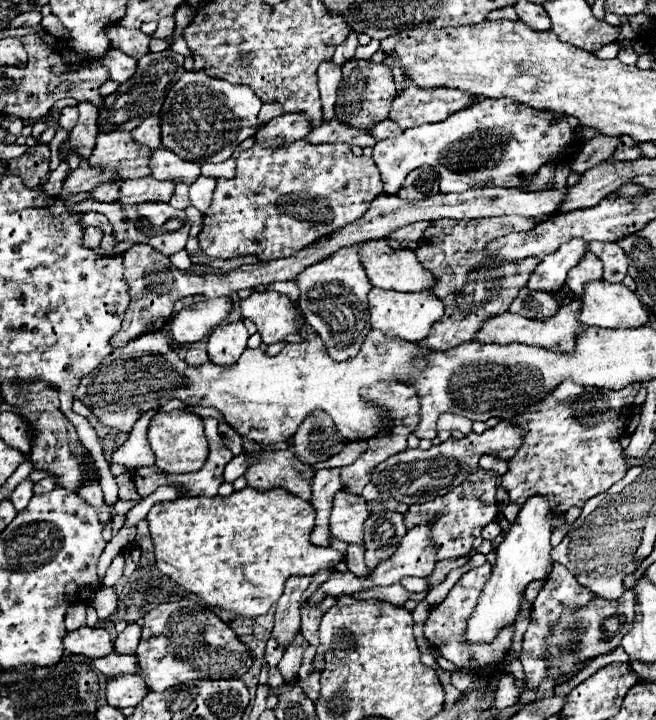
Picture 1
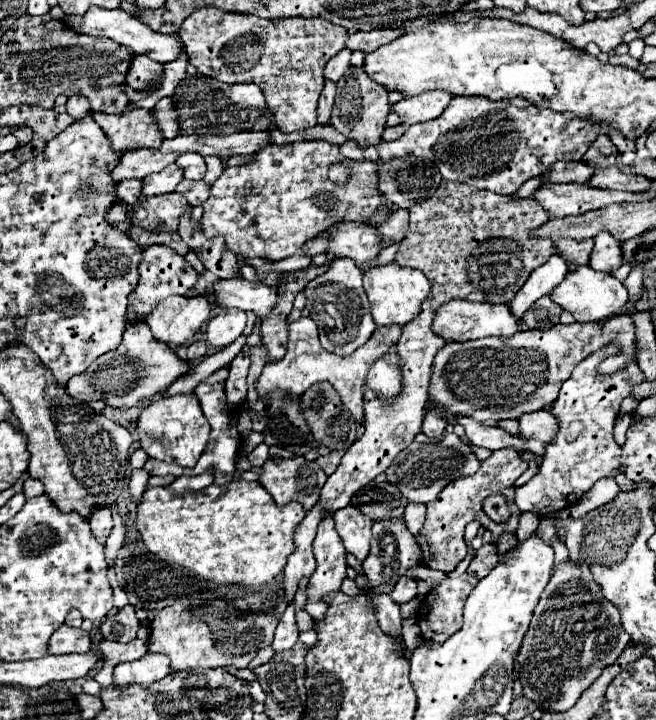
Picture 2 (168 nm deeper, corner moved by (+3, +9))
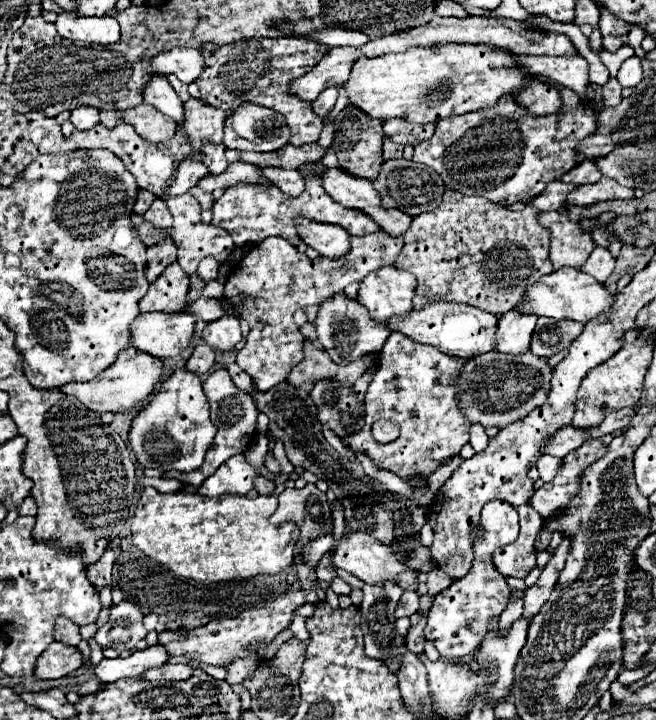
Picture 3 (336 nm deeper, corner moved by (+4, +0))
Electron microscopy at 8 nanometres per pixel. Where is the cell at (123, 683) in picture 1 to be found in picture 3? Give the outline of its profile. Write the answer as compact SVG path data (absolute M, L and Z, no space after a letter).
M163 664L159 668L151 668L147 672L143 672L141 680L147 682L173 682L173 680L187 680L193 674L193 668L187 664Z

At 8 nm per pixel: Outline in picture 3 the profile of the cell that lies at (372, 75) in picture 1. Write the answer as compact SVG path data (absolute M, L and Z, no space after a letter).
M347 106L341 110L341 114L335 120L335 138L331 148L335 150L339 158L339 166L355 176L363 176L373 180L383 164L381 148L383 148L383 122L381 120L369 120L367 114L359 112L355 106Z

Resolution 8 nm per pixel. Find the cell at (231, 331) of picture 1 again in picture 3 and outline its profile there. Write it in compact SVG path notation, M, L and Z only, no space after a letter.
M225 314L219 320L213 320L203 330L203 340L221 352L229 352L235 348L237 342L241 342L241 328L239 318L233 314Z

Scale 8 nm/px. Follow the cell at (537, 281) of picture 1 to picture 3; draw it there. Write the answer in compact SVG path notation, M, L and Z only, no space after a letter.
M519 306L511 308L511 312L499 318L495 350L507 352L507 354L527 352L531 334L535 330L535 322L537 322L537 316L523 316L519 312Z

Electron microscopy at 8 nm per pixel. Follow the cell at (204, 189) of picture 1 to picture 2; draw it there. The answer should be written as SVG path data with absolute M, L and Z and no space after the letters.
M206 157L206 165L208 165L208 171L206 171L206 175L204 175L204 181L206 181L208 185L212 185L212 183L222 175L222 171L224 171L222 159L220 159L220 157Z

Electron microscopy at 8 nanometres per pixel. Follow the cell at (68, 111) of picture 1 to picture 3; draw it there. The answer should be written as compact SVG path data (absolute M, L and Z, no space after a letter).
M79 106L79 108L71 110L71 122L77 130L89 130L95 124L99 124L99 110L95 110L91 106Z

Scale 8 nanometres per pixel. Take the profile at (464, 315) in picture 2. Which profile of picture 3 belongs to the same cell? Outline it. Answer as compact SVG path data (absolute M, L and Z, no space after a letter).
M433 302L423 306L421 310L413 310L411 316L403 320L391 320L387 324L389 330L399 330L407 334L409 338L421 342L421 344L431 344L439 348L447 356L455 356L459 360L473 358L483 352L495 350L495 332L497 332L497 316L483 312L475 306L469 304L457 304L457 302Z

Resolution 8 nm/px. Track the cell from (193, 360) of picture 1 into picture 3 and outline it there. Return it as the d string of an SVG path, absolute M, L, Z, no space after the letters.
M199 344L193 350L191 358L187 360L185 368L191 370L191 372L195 372L195 374L203 374L203 372L207 372L213 366L213 362L215 362L215 352L207 344Z

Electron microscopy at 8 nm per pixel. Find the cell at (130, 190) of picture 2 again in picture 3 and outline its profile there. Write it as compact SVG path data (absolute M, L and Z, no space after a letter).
M139 190L139 196L137 196L137 200L135 200L135 208L133 208L133 212L135 212L135 214L143 214L143 212L151 206L153 200L155 200L155 194L153 194L153 192Z

